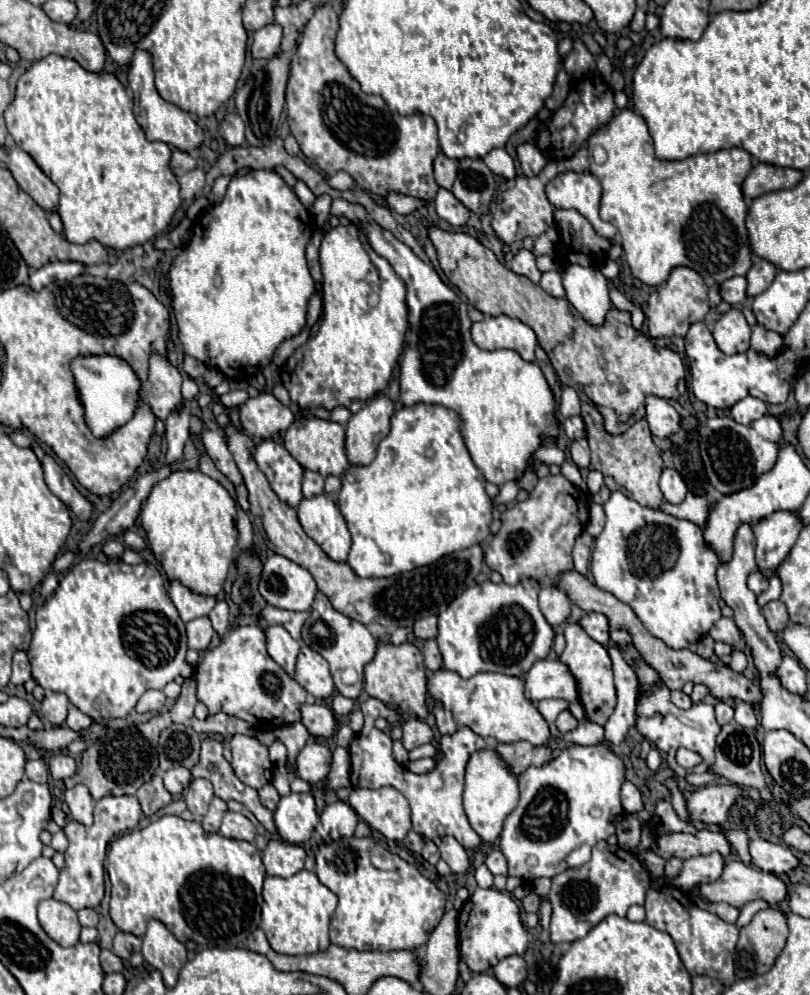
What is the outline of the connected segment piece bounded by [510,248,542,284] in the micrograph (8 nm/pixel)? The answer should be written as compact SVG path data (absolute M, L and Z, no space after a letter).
M518 248L512 262L510 262L510 268L516 272L516 274L522 274L522 276L528 276L532 282L540 282L540 270L536 268L536 256L526 250L526 248Z

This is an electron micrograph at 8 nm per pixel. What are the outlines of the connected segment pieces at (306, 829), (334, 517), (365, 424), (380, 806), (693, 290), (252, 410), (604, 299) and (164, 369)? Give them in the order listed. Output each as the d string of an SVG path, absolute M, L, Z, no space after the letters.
M312 794L282 796L274 810L276 830L280 838L288 844L308 842L316 822L318 822L318 814Z
M324 494L304 498L298 506L298 520L304 532L336 562L346 562L350 532L338 506Z
M386 394L368 400L358 414L346 424L346 454L352 462L372 462L376 446L390 432L394 402Z
M390 786L378 790L356 788L350 792L350 806L386 840L402 842L408 830L412 828L410 806L396 788Z
M674 268L670 272L670 278L658 286L648 300L648 334L652 338L660 336L686 336L690 324L702 322L704 316L708 314L710 304L708 304L708 288L698 272L692 268Z
M260 392L250 396L240 406L240 424L242 430L250 436L272 438L278 432L284 432L294 420L290 408L280 404L270 392Z
M570 264L560 270L566 298L592 324L602 324L604 314L612 308L608 280L596 266Z
M152 352L148 362L148 380L142 386L142 394L144 402L148 402L160 420L166 420L166 416L182 404L180 384L182 376L176 366L172 366L166 356Z

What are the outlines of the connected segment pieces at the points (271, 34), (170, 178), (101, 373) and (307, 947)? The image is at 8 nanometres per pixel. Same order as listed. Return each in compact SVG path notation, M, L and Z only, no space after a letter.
M272 22L262 26L260 30L254 32L254 42L252 42L252 56L254 58L270 58L272 54L276 54L276 50L280 48L280 40L282 40L282 26Z
M50 54L42 60L36 60L20 78L18 78L18 84L16 84L16 94L14 94L14 100L10 102L10 106L6 108L6 128L8 132L12 134L12 138L18 142L18 146L28 152L34 162L40 166L40 170L52 178L52 182L60 188L60 206L58 206L58 214L64 222L64 236L74 242L74 244L86 244L90 240L98 240L100 244L104 246L110 246L110 248L130 248L130 246L136 246L136 244L144 244L152 238L156 238L162 230L168 228L168 224L172 222L172 216L174 212L178 210L180 206L180 186L178 186L178 180L176 176L172 174L170 170L170 146L166 142L150 142L146 140L140 124L136 122L134 118L134 112L132 112L132 98L126 94L126 88L122 86L122 82L110 74L110 72L88 72L84 70L76 60L72 58L64 58L64 56L56 56L56 54Z
M80 354L72 360L70 368L78 398L84 408L86 426L96 438L108 438L114 430L132 420L138 406L142 384L138 374L130 368L126 360L110 354Z
M300 870L292 878L268 876L264 880L264 906L261 908L260 928L264 930L270 946L278 954L312 954L330 946L328 926L336 910L338 898L330 892L314 872Z

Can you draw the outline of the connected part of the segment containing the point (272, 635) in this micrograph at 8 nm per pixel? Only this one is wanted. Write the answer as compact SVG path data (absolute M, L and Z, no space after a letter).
M282 626L268 628L266 638L268 638L268 654L274 658L276 664L280 664L288 672L288 676L294 678L300 644Z

